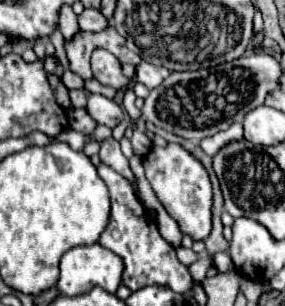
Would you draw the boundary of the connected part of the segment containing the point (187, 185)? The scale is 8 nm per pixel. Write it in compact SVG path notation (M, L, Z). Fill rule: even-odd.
M169 144L167 148L153 146L151 152L143 158L143 166L145 166L145 176L153 186L159 202L165 206L169 216L179 224L181 232L191 236L193 240L205 240L211 232L213 192L209 174L201 166L201 162L195 160L179 144Z

